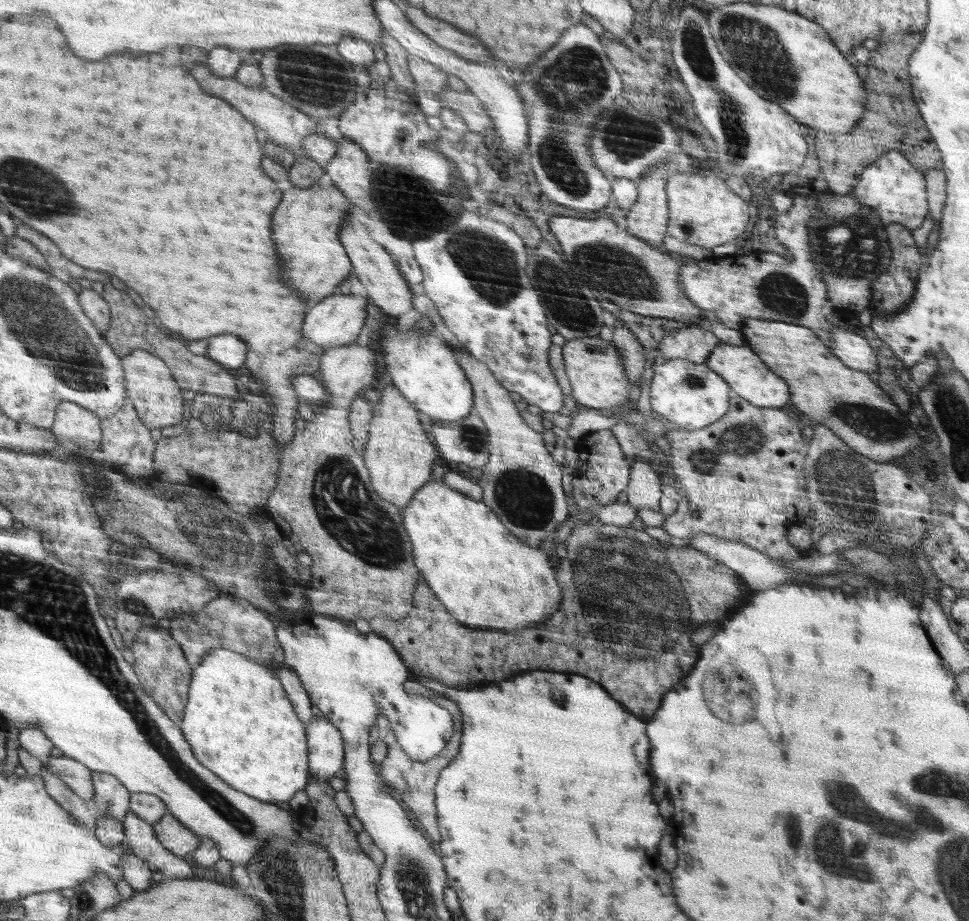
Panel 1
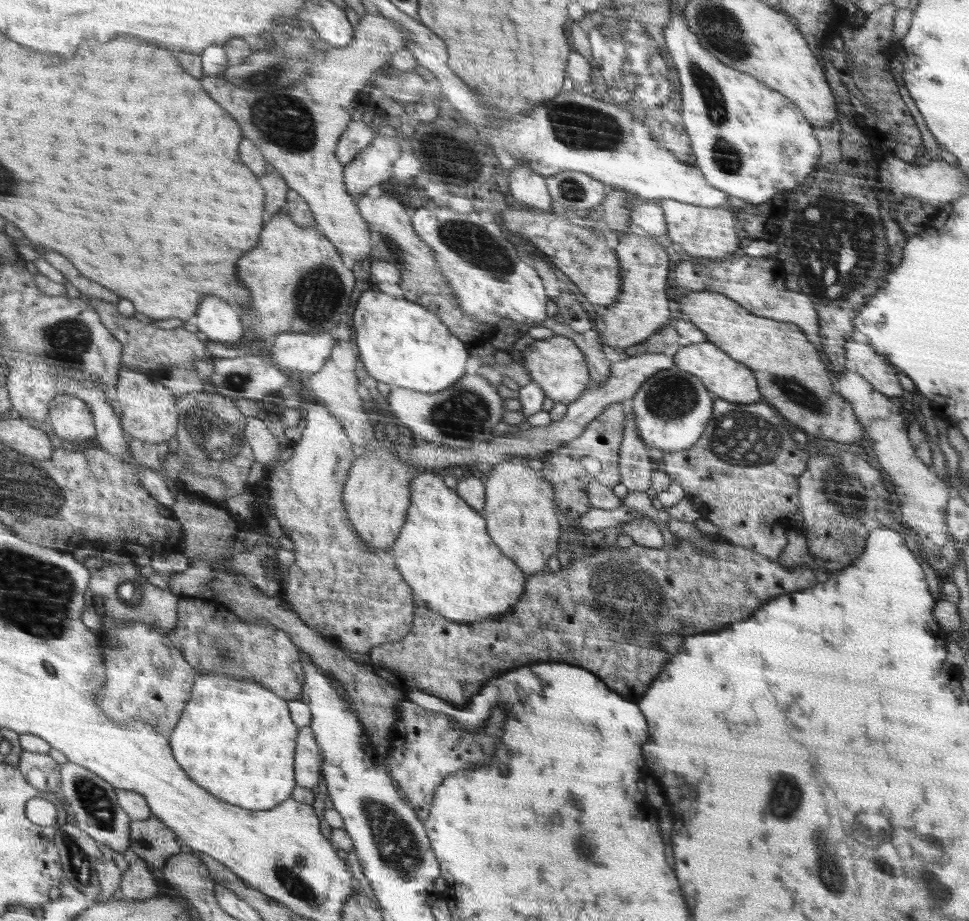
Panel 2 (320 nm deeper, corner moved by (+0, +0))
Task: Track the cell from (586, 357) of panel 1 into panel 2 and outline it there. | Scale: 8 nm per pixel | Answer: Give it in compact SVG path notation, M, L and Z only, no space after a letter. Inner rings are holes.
M562 335L543 340L535 340L527 345L525 350L517 354L517 361L521 362L528 371L531 383L540 385L548 398L554 402L568 404L576 400L584 390L590 388L590 372L586 355L575 341Z

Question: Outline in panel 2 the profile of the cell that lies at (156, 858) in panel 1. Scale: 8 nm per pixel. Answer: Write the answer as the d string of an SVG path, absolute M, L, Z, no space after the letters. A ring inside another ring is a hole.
M132 856L132 863L123 875L123 883L121 886L125 898L128 900L148 900L149 898L160 895L160 886L158 886L158 880L154 877L152 869L150 870L151 867L152 865L141 856Z

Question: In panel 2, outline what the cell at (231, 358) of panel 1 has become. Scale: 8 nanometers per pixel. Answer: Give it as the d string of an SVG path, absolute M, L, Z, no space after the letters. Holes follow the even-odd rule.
M214 294L206 296L200 304L196 322L199 330L211 341L226 343L228 346L241 346L240 342L244 340L246 328L238 316L238 309L222 302Z

